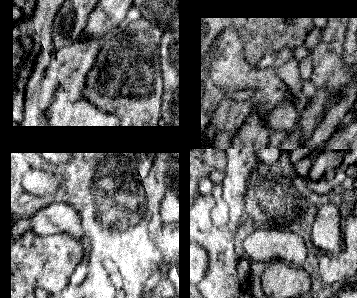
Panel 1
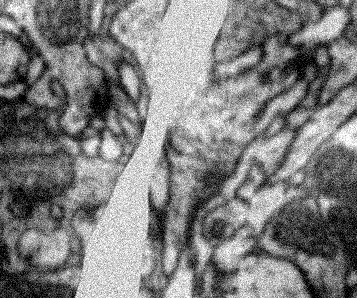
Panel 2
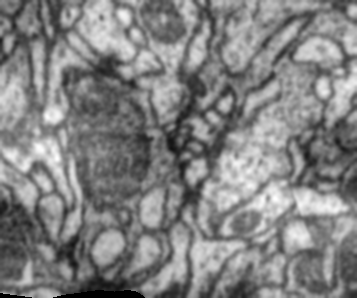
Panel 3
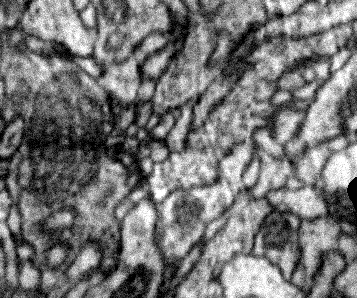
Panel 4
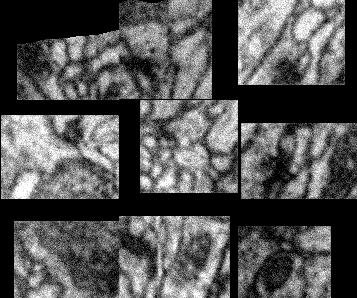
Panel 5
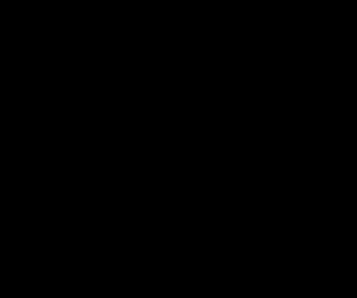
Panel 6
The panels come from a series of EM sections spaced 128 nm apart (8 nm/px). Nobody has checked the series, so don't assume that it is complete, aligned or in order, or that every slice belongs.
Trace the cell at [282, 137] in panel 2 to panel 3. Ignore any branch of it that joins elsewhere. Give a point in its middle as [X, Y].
[330, 161]

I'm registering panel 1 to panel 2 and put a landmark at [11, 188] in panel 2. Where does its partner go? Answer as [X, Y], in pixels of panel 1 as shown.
[259, 231]

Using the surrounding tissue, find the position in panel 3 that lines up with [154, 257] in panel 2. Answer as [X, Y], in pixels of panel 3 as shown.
[179, 239]

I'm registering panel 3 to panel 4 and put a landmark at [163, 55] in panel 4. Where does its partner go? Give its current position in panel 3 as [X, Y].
[212, 65]

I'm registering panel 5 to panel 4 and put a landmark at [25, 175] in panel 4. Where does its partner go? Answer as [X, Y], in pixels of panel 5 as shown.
[54, 270]

